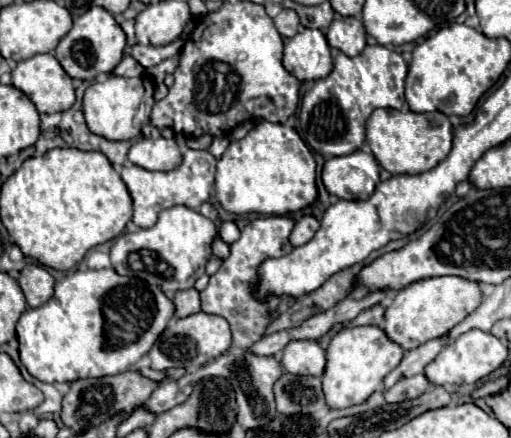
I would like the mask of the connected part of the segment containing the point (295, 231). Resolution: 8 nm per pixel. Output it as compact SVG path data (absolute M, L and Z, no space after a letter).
M302 216L294 228L292 228L292 234L290 234L290 244L292 246L302 246L306 244L314 234L316 230L320 228L320 222L314 218L314 216Z

